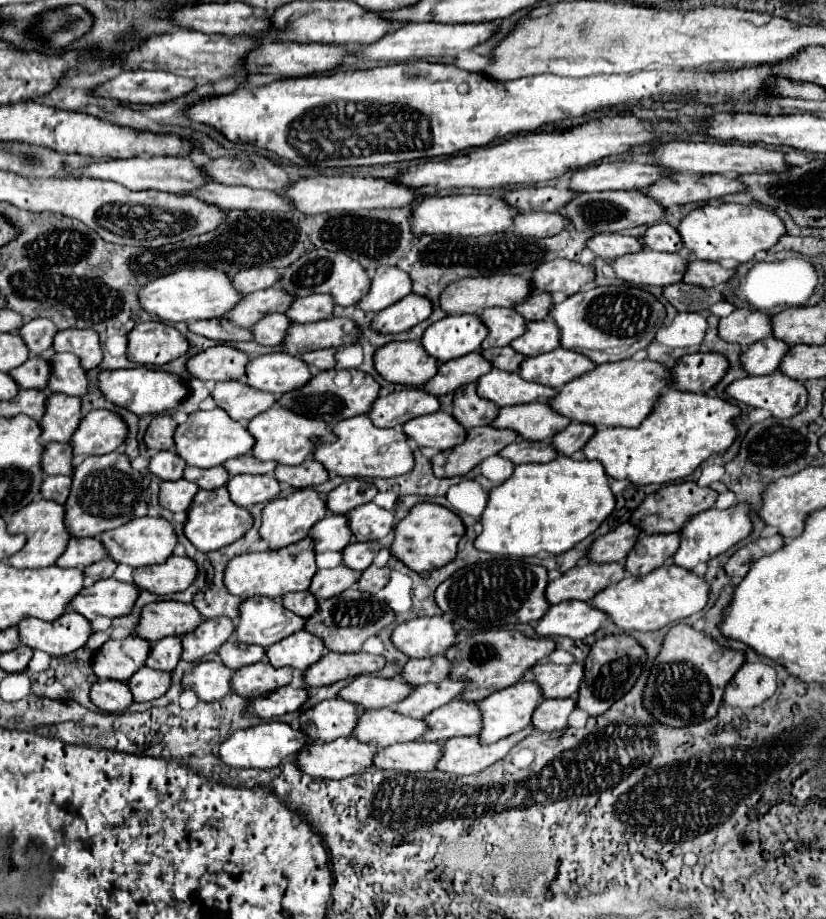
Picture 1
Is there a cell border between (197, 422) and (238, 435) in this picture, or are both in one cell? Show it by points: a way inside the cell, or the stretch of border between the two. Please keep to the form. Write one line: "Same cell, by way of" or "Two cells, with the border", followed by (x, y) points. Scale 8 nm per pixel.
Same cell, by way of (204, 420)

